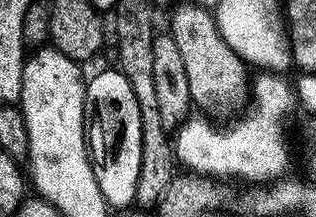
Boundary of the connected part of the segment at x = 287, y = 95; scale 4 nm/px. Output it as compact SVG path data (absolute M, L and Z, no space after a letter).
M266 71L258 76L253 81L253 101L255 97L259 114L248 125L239 125L226 133L199 117L203 115L195 115L178 130L179 142L177 139L173 146L178 164L184 170L205 178L232 177L235 181L248 181L252 187L267 187L288 176L291 149L287 146L287 124L295 113L297 93L292 82L290 85L282 76Z

